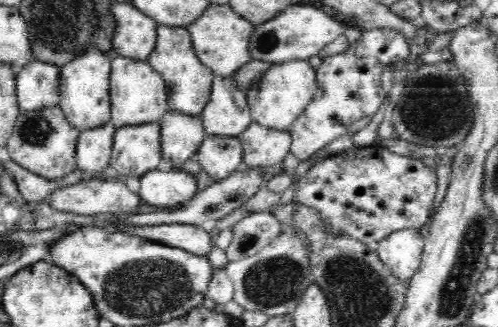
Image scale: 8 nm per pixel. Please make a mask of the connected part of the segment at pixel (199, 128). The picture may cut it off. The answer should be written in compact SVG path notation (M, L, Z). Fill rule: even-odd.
M173 110L160 119L162 162L156 168L167 171L180 168L207 136L199 115L187 115Z

